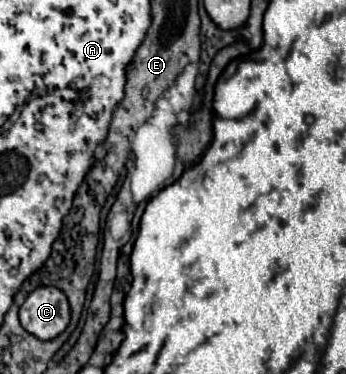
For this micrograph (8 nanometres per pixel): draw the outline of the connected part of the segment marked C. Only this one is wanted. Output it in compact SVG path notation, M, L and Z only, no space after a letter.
M40 286L28 294L20 308L20 322L38 340L54 340L70 324L70 304L54 286Z

